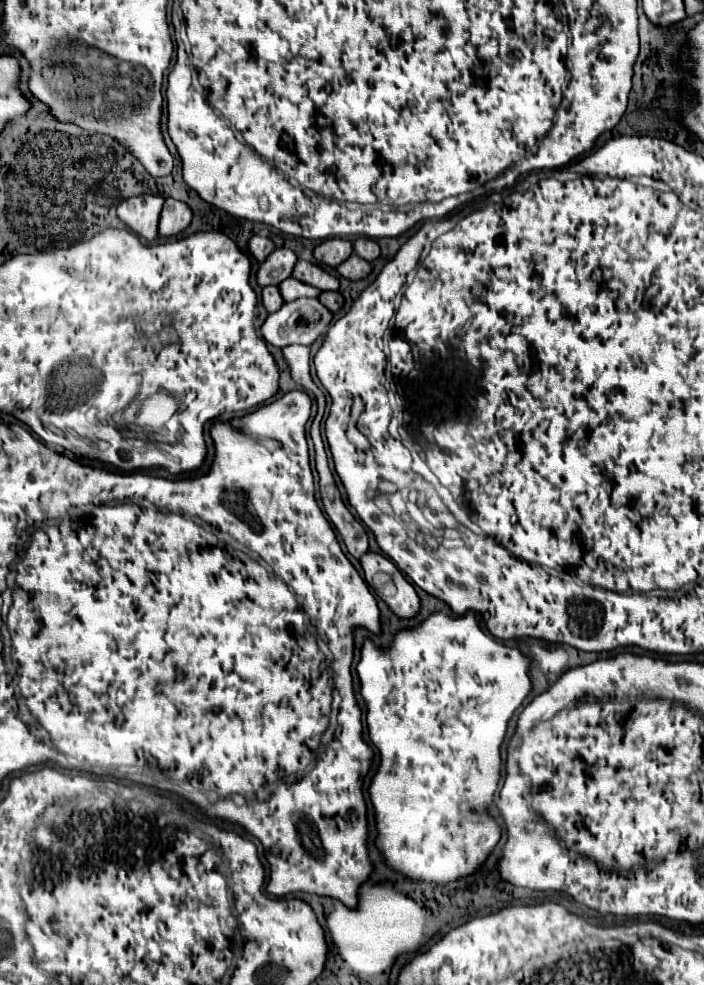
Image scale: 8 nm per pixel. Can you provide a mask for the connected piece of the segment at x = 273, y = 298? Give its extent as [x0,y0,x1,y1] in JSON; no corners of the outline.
[261,286,283,314]

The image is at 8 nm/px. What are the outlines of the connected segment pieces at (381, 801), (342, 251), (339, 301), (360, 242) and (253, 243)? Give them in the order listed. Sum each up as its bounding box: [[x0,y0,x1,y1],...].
[[357,614,531,884],[313,238,351,268],[319,292,343,312],[353,238,379,262],[247,236,273,262]]

